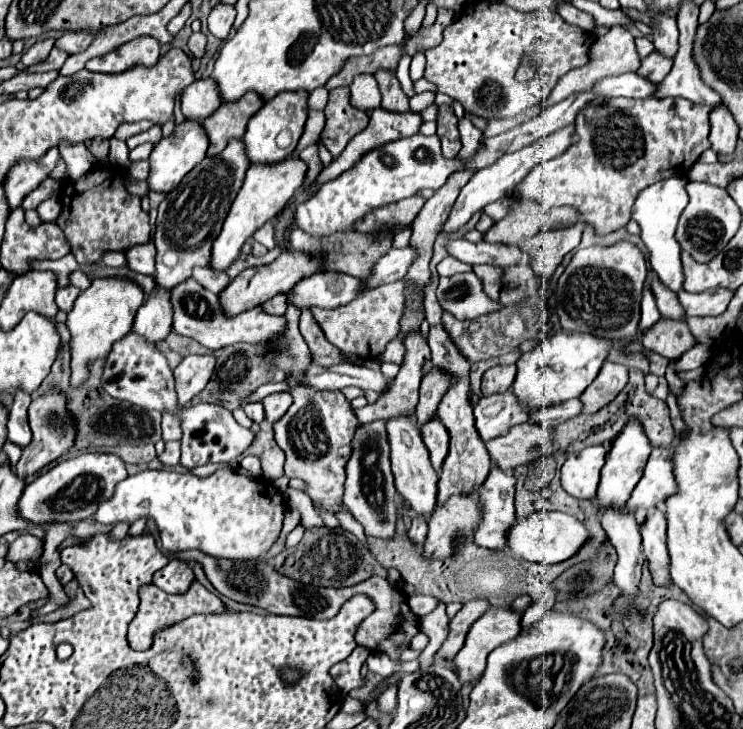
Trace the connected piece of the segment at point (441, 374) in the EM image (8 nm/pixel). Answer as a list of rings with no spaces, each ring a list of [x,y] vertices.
[[[433,366],[421,380],[421,388],[419,388],[419,404],[415,408],[417,414],[417,422],[421,422],[421,426],[433,418],[441,398],[445,396],[445,392],[453,386],[453,378],[449,372]]]

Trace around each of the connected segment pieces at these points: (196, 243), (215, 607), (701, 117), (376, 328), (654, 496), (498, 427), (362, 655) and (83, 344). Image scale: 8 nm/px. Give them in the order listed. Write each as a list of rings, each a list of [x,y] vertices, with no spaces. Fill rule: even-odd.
[[[229,140],[229,146],[213,156],[199,162],[175,188],[169,192],[159,204],[157,228],[153,242],[157,246],[155,256],[155,278],[157,286],[177,286],[191,276],[191,268],[209,264],[209,250],[213,246],[213,238],[217,238],[221,230],[221,222],[225,220],[233,198],[237,196],[245,172],[249,168],[249,160],[245,158],[245,144],[241,140]]]
[[[193,580],[189,590],[183,594],[167,594],[153,584],[145,584],[145,586],[141,586],[139,596],[141,596],[139,614],[135,616],[135,620],[129,626],[129,642],[135,646],[135,650],[149,648],[153,634],[159,630],[159,626],[169,626],[173,622],[179,622],[179,620],[191,616],[191,614],[223,614],[225,612],[225,604],[215,594],[205,590],[197,580]]]
[[[595,98],[591,100],[579,114],[577,114],[577,120],[575,120],[575,142],[567,148],[567,152],[559,158],[553,158],[553,160],[547,160],[539,166],[535,166],[527,176],[525,176],[525,182],[521,182],[521,186],[517,186],[515,194],[519,198],[535,198],[539,204],[543,204],[545,208],[551,208],[551,206],[575,206],[579,212],[581,212],[581,220],[589,222],[597,234],[609,234],[613,230],[619,230],[623,228],[629,220],[631,220],[631,206],[639,194],[641,188],[653,184],[653,182],[659,182],[659,180],[665,180],[665,178],[671,178],[671,176],[687,176],[689,168],[697,162],[697,158],[709,148],[709,106],[697,106],[685,98],[647,98],[647,100],[633,100],[633,98],[609,98],[609,100],[601,100],[601,98]]]
[[[403,282],[393,284],[381,284],[373,290],[367,290],[361,294],[361,298],[355,298],[353,302],[339,306],[337,310],[323,310],[323,308],[311,308],[313,318],[325,332],[327,340],[335,344],[345,354],[355,354],[357,358],[379,358],[387,344],[395,340],[401,332],[401,318],[405,312],[405,294],[403,294]]]
[[[653,450],[645,466],[643,478],[633,490],[625,512],[635,514],[637,508],[653,508],[661,504],[671,492],[675,492],[675,478],[671,468],[671,450]]]
[[[511,390],[485,396],[475,406],[475,426],[483,442],[507,434],[511,426],[517,426],[525,420],[527,414],[525,410],[521,410],[521,406],[517,406],[517,398],[513,398]]]
[[[357,646],[343,662],[337,662],[329,670],[335,684],[344,694],[348,694],[351,690],[364,685],[360,670],[363,662],[367,660],[367,656],[369,656],[369,652],[361,646]]]
[[[95,278],[87,290],[83,290],[71,312],[67,314],[67,328],[71,332],[71,386],[79,388],[87,382],[91,370],[89,366],[95,360],[105,360],[113,350],[113,344],[131,332],[133,318],[141,304],[145,302],[145,294],[133,286],[133,282],[125,282],[125,278]]]

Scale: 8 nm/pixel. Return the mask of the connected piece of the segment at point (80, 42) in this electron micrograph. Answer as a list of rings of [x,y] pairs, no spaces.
[[[83,30],[83,32],[65,32],[57,42],[55,46],[67,54],[79,54],[83,52],[93,40],[93,34]]]

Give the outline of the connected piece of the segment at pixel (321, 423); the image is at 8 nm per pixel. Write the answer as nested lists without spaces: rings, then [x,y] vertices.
[[[297,384],[289,392],[293,396],[293,404],[273,426],[275,440],[287,456],[285,476],[305,480],[311,500],[321,502],[321,506],[329,512],[337,512],[343,498],[345,462],[349,460],[351,438],[359,426],[359,420],[339,390],[315,390],[311,386]]]

